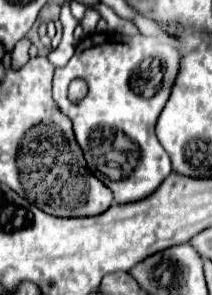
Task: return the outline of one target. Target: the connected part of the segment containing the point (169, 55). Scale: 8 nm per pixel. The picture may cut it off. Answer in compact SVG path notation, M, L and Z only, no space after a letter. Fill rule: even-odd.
M93 33L93 35L85 35L83 41L77 43L75 55L65 67L55 69L53 99L59 105L59 109L71 119L75 139L83 149L87 167L101 183L105 183L113 191L115 203L145 199L145 195L157 189L157 185L161 185L161 181L171 173L169 155L165 153L165 149L155 137L155 123L167 103L171 85L175 83L177 67L179 67L179 55L175 47L167 41L159 41L157 37L143 37L143 35ZM75 77L81 77L89 89L85 99L81 99L79 103L69 101L67 97L69 83Z

